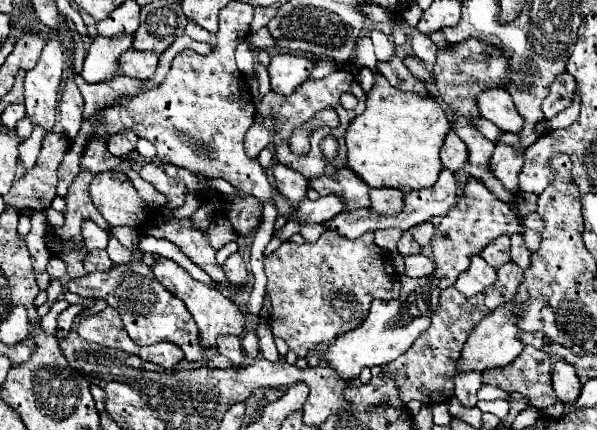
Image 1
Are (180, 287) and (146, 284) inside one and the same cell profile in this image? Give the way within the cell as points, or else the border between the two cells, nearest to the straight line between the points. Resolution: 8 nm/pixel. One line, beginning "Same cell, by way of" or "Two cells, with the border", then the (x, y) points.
Two cells, with the border (151, 267), (152, 274), (154, 274), (156, 280), (176, 298), (180, 298), (184, 302), (188, 312), (193, 316), (193, 321), (197, 324), (201, 338)

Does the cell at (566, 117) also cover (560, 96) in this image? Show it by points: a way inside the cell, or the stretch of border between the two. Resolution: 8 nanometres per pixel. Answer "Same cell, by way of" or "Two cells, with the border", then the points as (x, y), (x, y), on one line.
Two cells, with the border (545, 119), (553, 118), (562, 110), (569, 108), (574, 101), (575, 93), (577, 93)

